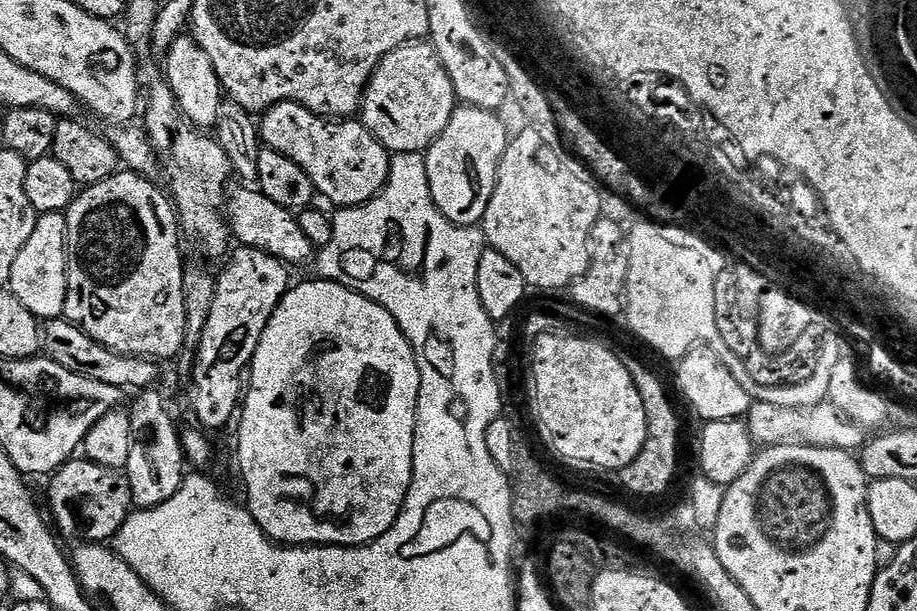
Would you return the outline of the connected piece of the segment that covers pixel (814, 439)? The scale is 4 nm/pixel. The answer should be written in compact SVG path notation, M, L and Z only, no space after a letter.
M829 400L802 408L787 408L756 402L748 411L746 423L753 441L757 445L770 448L779 444L806 444L814 445L816 448L838 448L856 452L866 442L865 429L846 419Z

